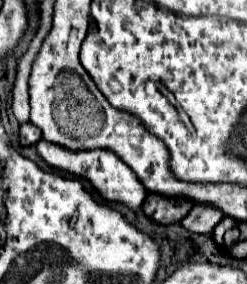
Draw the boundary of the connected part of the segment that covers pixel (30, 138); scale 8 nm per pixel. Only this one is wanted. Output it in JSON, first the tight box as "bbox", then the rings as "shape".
{"bbox":[19,124,41,146],"shape":[[[23,124],[19,138],[21,138],[21,146],[35,146],[37,140],[41,140],[41,132],[33,124]]]}

